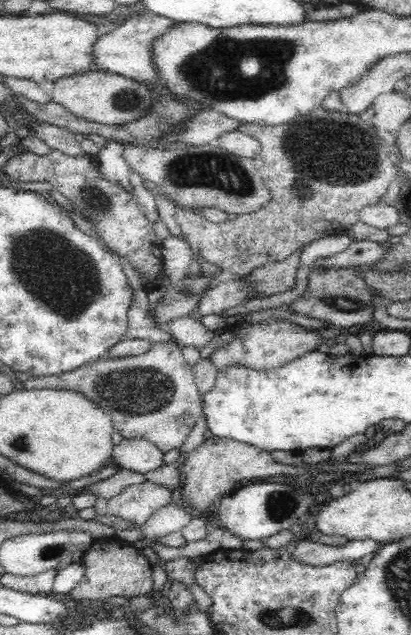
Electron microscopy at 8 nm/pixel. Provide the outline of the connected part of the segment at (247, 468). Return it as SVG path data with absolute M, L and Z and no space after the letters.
M213 437L206 439L190 454L179 462L182 486L180 486L179 504L190 510L192 514L204 518L211 513L218 496L225 496L234 491L242 480L266 478L276 474L304 474L308 469L289 466L276 461L270 452L260 450L249 444L239 443L232 439Z

